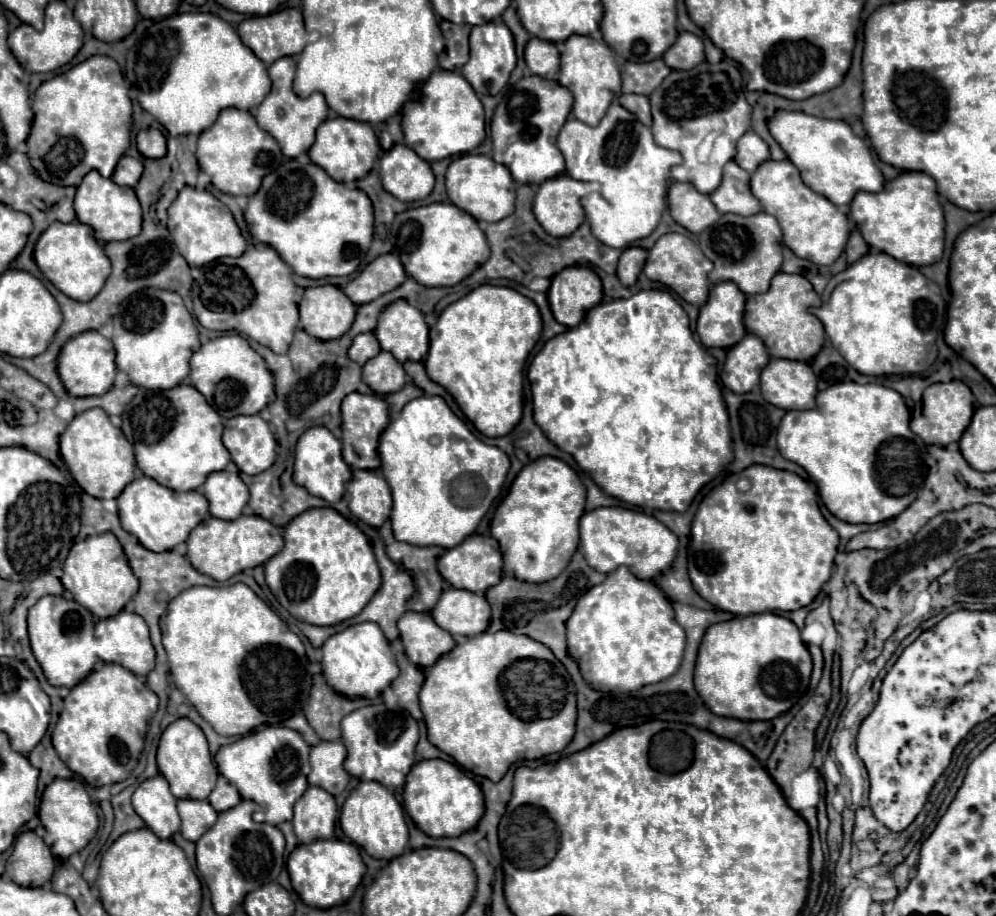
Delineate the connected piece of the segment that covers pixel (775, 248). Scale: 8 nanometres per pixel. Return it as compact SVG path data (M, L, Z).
M733 213L721 215L721 219L699 233L699 247L707 259L713 261L713 271L709 279L713 283L733 281L747 295L765 293L769 289L769 281L781 269L783 263L782 231L775 217L769 213L757 213L751 217L741 217Z

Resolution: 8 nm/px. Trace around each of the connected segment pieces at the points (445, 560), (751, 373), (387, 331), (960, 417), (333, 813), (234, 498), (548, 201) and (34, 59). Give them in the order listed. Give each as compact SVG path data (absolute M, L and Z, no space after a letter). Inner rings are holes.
M471 535L467 537L467 541L463 541L461 545L457 545L455 549L445 551L439 557L439 573L445 581L449 581L455 589L467 589L473 593L483 593L487 591L491 585L497 585L501 581L501 573L503 573L503 557L501 551L497 547L497 541L493 537L483 537L483 535Z
M747 333L739 345L727 351L727 361L721 373L721 381L733 393L749 393L759 385L759 375L769 361L769 353L759 337Z
M399 299L395 303L391 303L381 315L379 315L379 323L375 327L375 337L381 343L383 351L393 353L393 357L399 363L405 363L407 359L411 361L423 361L427 351L429 351L429 327L423 319L423 313L415 307L411 307L407 301Z
M963 381L933 383L923 391L921 401L912 409L910 428L918 437L929 445L949 445L959 441L963 429L967 429L973 417L973 393Z
M309 787L295 803L293 827L299 843L317 839L333 839L337 821L337 803L331 793L319 787Z
M217 471L207 477L201 487L201 493L209 501L209 511L217 519L233 521L243 513L243 507L249 501L249 489L241 481L239 473Z
M567 175L547 179L539 185L533 201L533 213L549 235L567 237L585 219L581 197L595 189L597 185L587 185Z
M53 1L47 5L45 27L41 31L33 29L31 25L19 25L15 31L9 33L9 49L13 51L21 67L33 73L49 73L67 65L77 55L81 45L83 45L83 29L79 21L73 17L73 11L65 5L65 1Z

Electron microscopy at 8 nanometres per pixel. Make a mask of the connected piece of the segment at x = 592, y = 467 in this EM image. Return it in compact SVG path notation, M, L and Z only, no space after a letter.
M649 289L639 291L629 299L613 299L609 303L601 303L587 317L573 329L567 329L553 339L545 343L545 347L535 355L531 361L529 373L531 391L533 391L533 413L535 423L543 429L543 433L561 449L573 455L577 465L587 471L593 481L611 497L625 501L635 507L643 509L661 509L661 511L687 511L695 495L701 491L703 485L713 481L719 471L733 461L733 449L731 449L731 427L727 417L727 407L721 395L721 387L717 385L717 369L715 359L705 351L705 347L693 337L689 327L689 317L683 311L683 307L671 297L669 291L661 289Z

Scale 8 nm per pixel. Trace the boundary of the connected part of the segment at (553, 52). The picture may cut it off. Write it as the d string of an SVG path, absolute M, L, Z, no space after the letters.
M531 37L525 47L525 63L533 75L547 79L559 77L559 51L549 41Z

